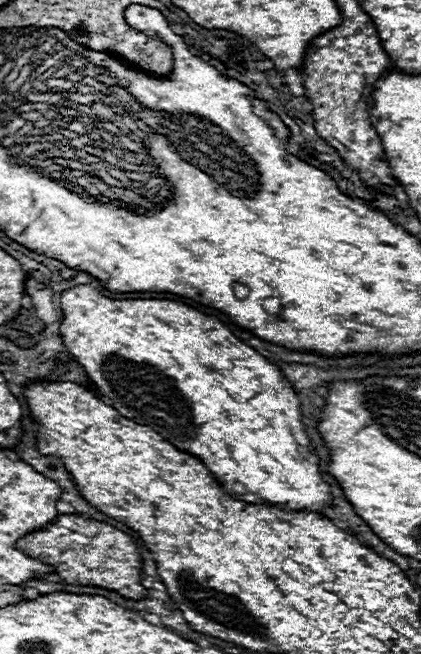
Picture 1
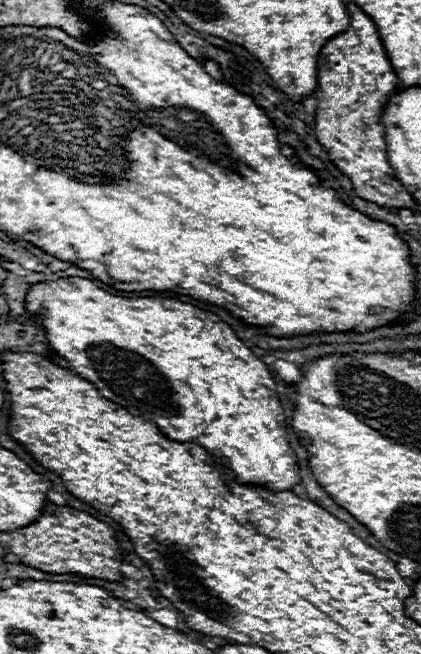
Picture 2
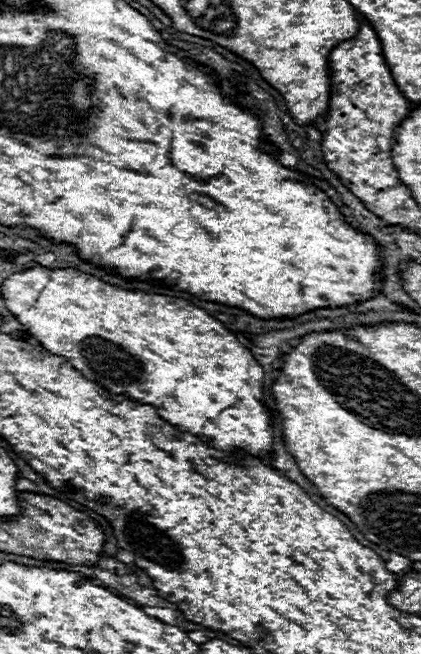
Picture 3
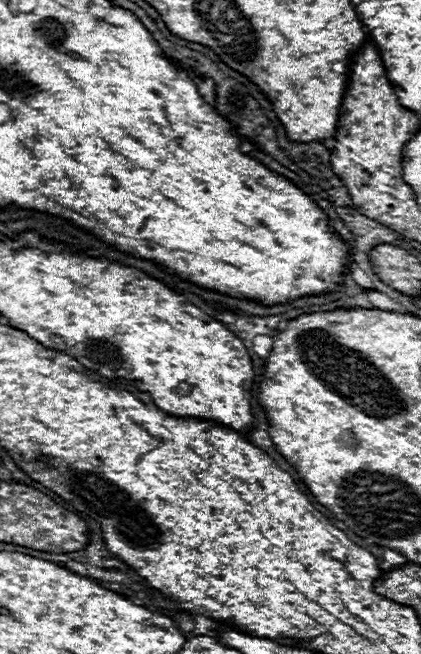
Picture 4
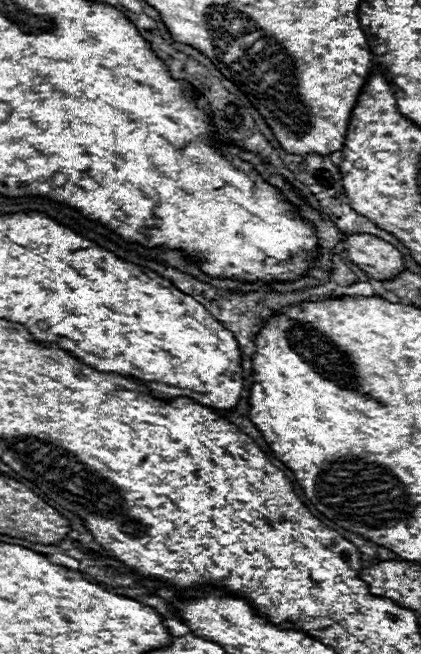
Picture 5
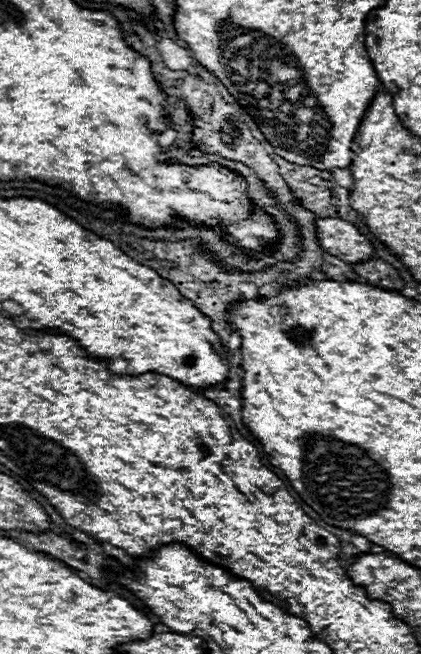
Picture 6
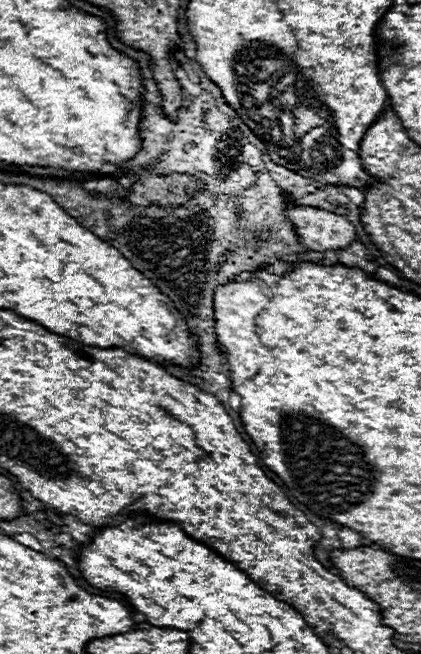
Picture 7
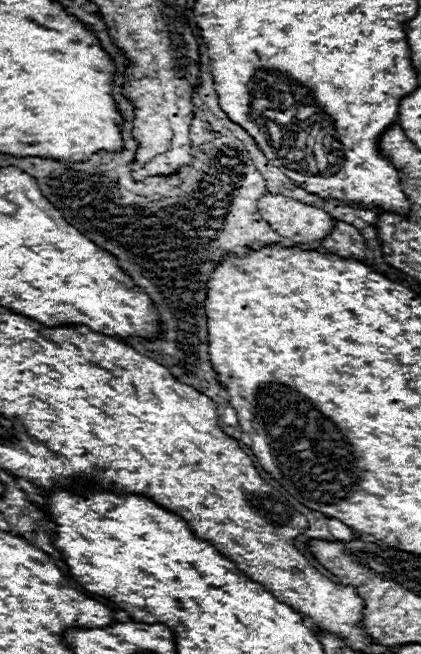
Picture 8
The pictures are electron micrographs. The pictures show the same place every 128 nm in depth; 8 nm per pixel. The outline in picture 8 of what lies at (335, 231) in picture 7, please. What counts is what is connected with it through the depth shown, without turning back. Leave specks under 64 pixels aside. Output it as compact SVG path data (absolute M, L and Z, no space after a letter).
M262 196L258 210L262 216L266 216L266 220L270 220L272 228L278 228L280 236L298 236L298 244L322 242L334 228L334 218L322 208L314 208L284 196Z

